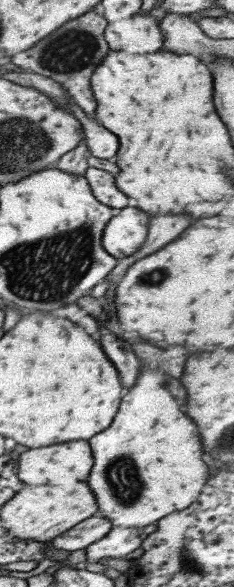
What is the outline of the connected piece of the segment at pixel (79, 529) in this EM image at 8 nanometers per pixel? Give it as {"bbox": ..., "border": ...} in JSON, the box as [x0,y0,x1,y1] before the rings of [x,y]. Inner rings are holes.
{"bbox":[51,515,113,552],"border":[[[92,515],[70,528],[70,530],[55,536],[51,543],[57,549],[70,552],[82,550],[89,544],[104,538],[112,527],[113,524],[107,518]]]}

